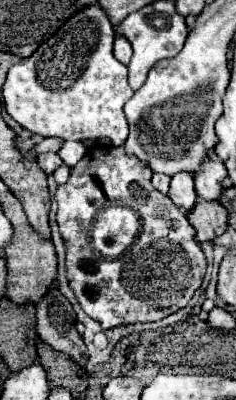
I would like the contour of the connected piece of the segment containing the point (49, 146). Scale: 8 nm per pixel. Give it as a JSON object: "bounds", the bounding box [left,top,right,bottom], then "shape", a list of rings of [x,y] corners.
{"bounds":[34,138,63,154],"shape":[[[44,138],[39,144],[34,147],[34,152],[37,154],[46,153],[46,152],[57,152],[63,144],[62,139],[58,138]]]}

